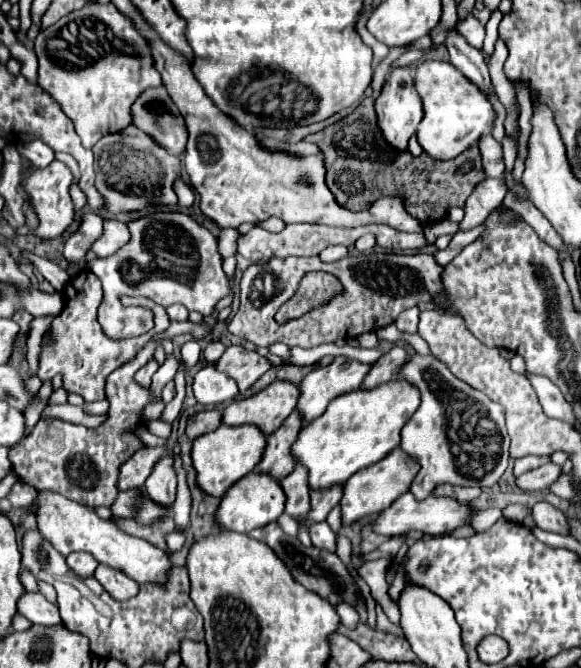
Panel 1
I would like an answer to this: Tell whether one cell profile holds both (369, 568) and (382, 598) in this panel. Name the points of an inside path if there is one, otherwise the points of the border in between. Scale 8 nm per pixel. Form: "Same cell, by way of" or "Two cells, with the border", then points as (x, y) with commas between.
Same cell, by way of (377, 582)

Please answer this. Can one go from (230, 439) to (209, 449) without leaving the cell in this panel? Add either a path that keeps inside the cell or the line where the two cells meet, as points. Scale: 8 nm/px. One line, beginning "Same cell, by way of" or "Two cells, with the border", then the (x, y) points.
Same cell, by way of (219, 443)

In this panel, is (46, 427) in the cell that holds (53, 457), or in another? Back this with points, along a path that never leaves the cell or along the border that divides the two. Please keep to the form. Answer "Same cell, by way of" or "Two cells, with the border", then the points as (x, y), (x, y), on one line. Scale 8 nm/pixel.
Same cell, by way of (48, 442)

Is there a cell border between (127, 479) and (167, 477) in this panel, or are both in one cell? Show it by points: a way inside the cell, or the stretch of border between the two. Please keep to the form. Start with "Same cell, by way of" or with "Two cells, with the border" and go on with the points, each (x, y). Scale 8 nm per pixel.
Two cells, with the border (143, 490), (148, 475), (152, 472), (154, 463), (157, 463), (162, 455), (171, 451)

